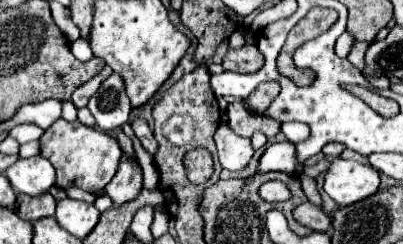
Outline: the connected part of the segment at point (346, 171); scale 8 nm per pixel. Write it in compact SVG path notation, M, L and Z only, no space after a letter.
M334 160L326 172L324 190L338 206L350 206L372 196L380 186L380 174L372 166L354 160Z

